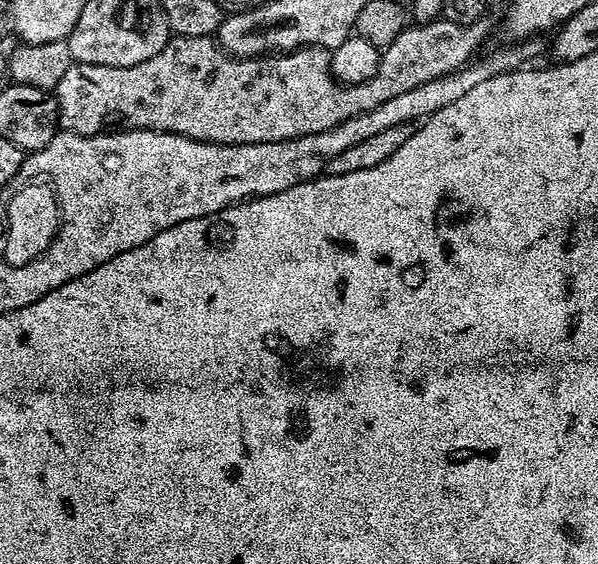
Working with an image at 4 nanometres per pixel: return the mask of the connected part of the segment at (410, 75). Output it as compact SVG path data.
M441 18L430 20L427 24L415 23L407 26L378 57L378 69L372 78L368 78L359 84L344 84L341 80L335 80L330 71L331 49L320 46L307 46L295 48L292 52L280 52L264 56L230 56L217 43L214 36L176 36L171 35L169 42L156 54L156 58L148 58L148 62L136 62L136 66L96 66L95 64L71 63L70 68L60 78L60 86L56 90L58 101L58 123L65 131L75 132L81 136L100 136L111 130L133 130L147 128L153 132L175 132L181 136L187 136L193 140L199 140L205 144L259 144L260 142L284 142L292 138L300 138L308 134L320 134L324 130L332 130L332 126L340 126L348 118L356 118L356 114L368 114L368 110L376 110L383 102L397 98L399 94L405 94L407 90L416 90L416 86L424 86L424 82L432 82L444 74L454 72L456 69L471 63L474 51L482 44L482 39L489 34L490 28L485 19L477 20L468 26L456 26L456 22L448 22Z

